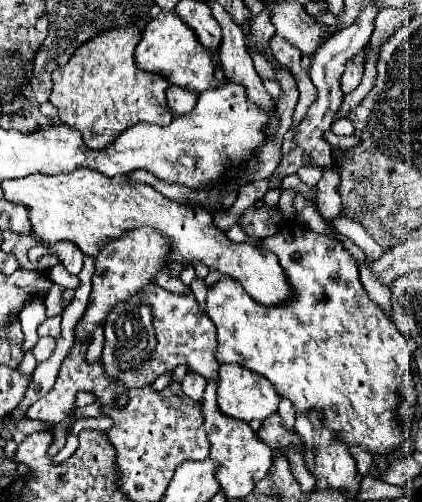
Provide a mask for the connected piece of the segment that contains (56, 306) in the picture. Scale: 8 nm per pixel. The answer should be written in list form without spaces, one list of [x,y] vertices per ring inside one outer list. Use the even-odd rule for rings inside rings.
[[[58,284],[52,286],[52,292],[46,296],[46,316],[56,316],[62,312],[62,304],[60,304],[60,294],[62,294],[62,288]]]

